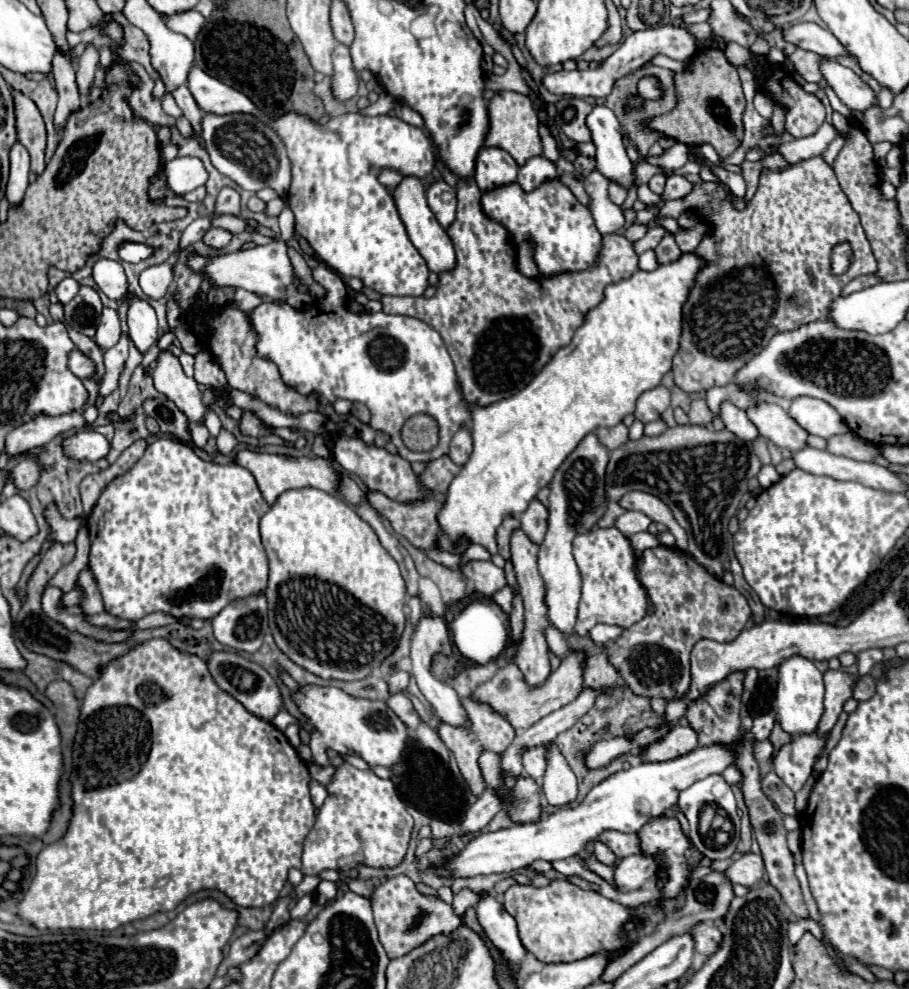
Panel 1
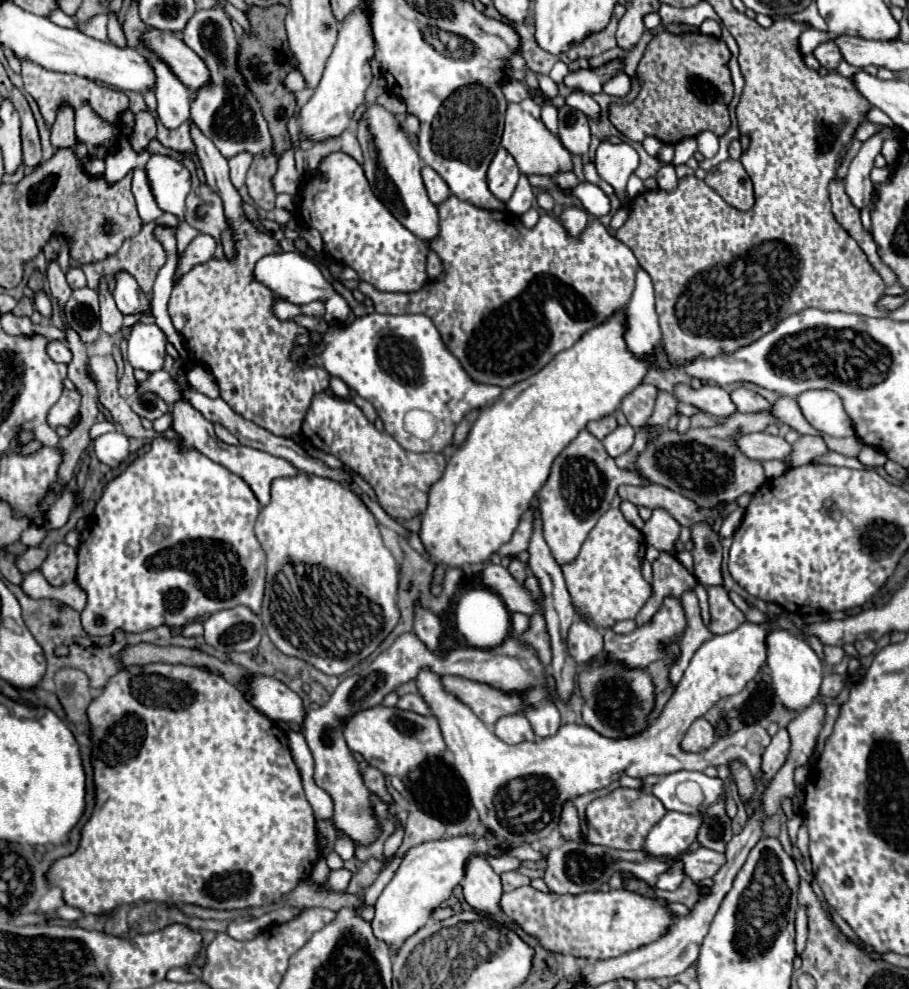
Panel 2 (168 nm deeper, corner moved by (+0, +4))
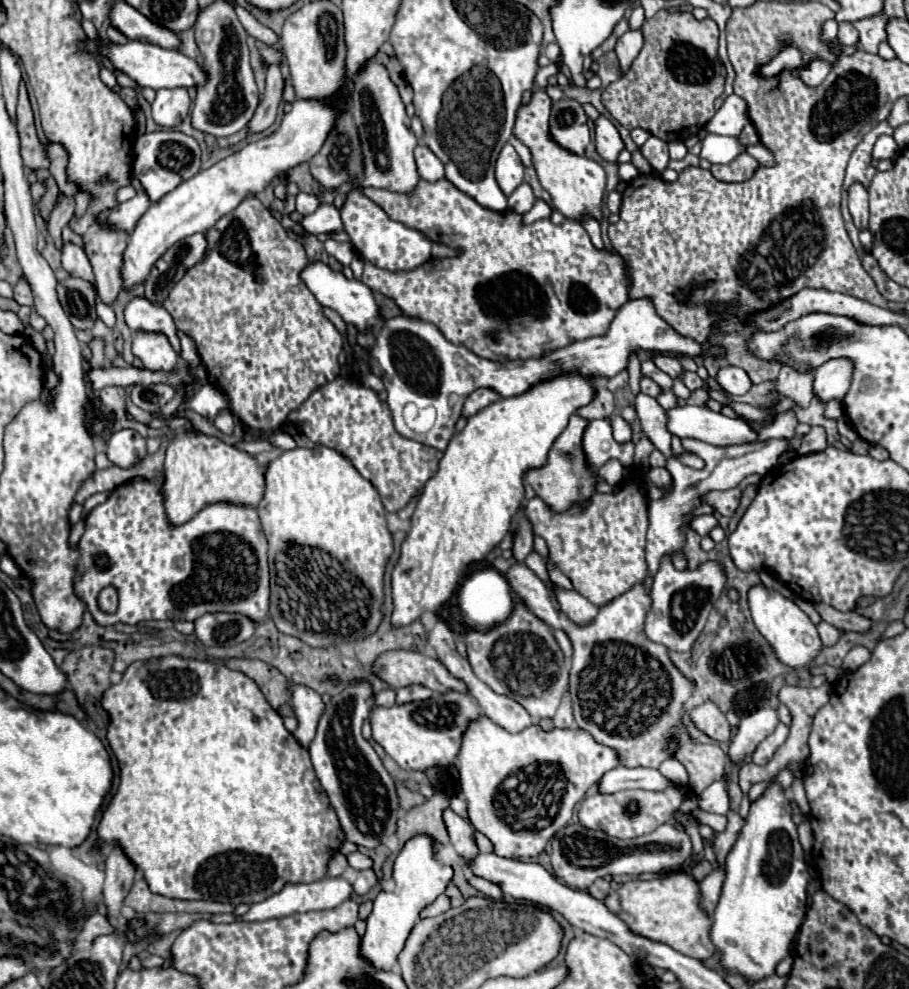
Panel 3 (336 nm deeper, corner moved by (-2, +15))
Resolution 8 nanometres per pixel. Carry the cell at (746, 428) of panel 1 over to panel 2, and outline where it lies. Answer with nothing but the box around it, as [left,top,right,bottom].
[674,384,736,416]

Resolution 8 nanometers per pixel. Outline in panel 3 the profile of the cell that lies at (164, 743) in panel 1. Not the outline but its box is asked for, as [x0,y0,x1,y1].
[98,655,344,905]

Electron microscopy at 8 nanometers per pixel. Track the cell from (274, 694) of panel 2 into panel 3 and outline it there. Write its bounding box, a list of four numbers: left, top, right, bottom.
[288,683,322,749]

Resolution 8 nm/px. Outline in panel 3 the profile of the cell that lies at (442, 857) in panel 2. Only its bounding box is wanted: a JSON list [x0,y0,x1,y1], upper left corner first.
[362,833,454,969]

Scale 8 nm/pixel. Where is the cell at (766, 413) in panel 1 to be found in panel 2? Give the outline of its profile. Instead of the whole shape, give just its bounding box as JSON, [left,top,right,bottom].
[730,386,770,412]

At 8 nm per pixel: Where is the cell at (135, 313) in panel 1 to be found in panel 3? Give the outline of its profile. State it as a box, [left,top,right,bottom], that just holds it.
[132,331,178,369]

